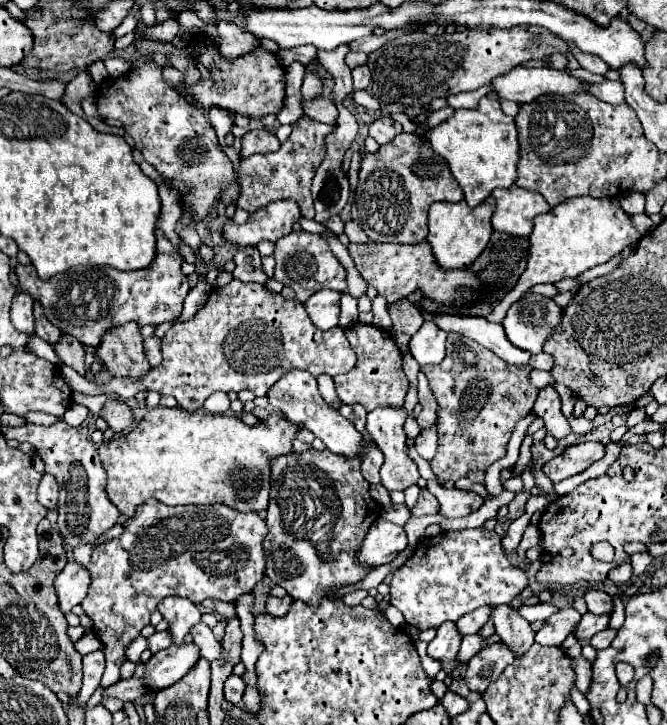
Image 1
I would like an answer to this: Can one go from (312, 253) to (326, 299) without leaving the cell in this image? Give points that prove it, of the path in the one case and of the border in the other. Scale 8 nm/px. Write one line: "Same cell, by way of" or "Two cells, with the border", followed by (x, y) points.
Two cells, with the border (304, 304), (312, 295), (314, 295), (314, 293), (317, 293), (322, 289), (333, 289), (334, 291), (338, 291), (338, 293), (341, 294)

